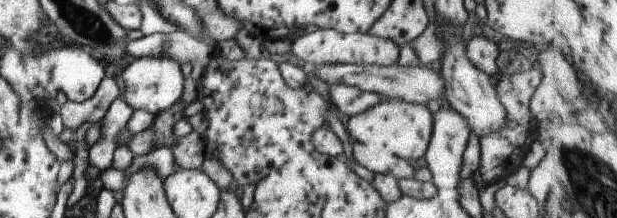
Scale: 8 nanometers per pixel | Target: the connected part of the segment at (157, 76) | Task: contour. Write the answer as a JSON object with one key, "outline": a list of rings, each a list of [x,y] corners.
{"outline":[[[170,56],[133,58],[131,62],[124,64],[121,76],[124,85],[123,100],[132,110],[140,109],[156,115],[162,110],[168,110],[182,95],[184,77],[181,67]]]}

